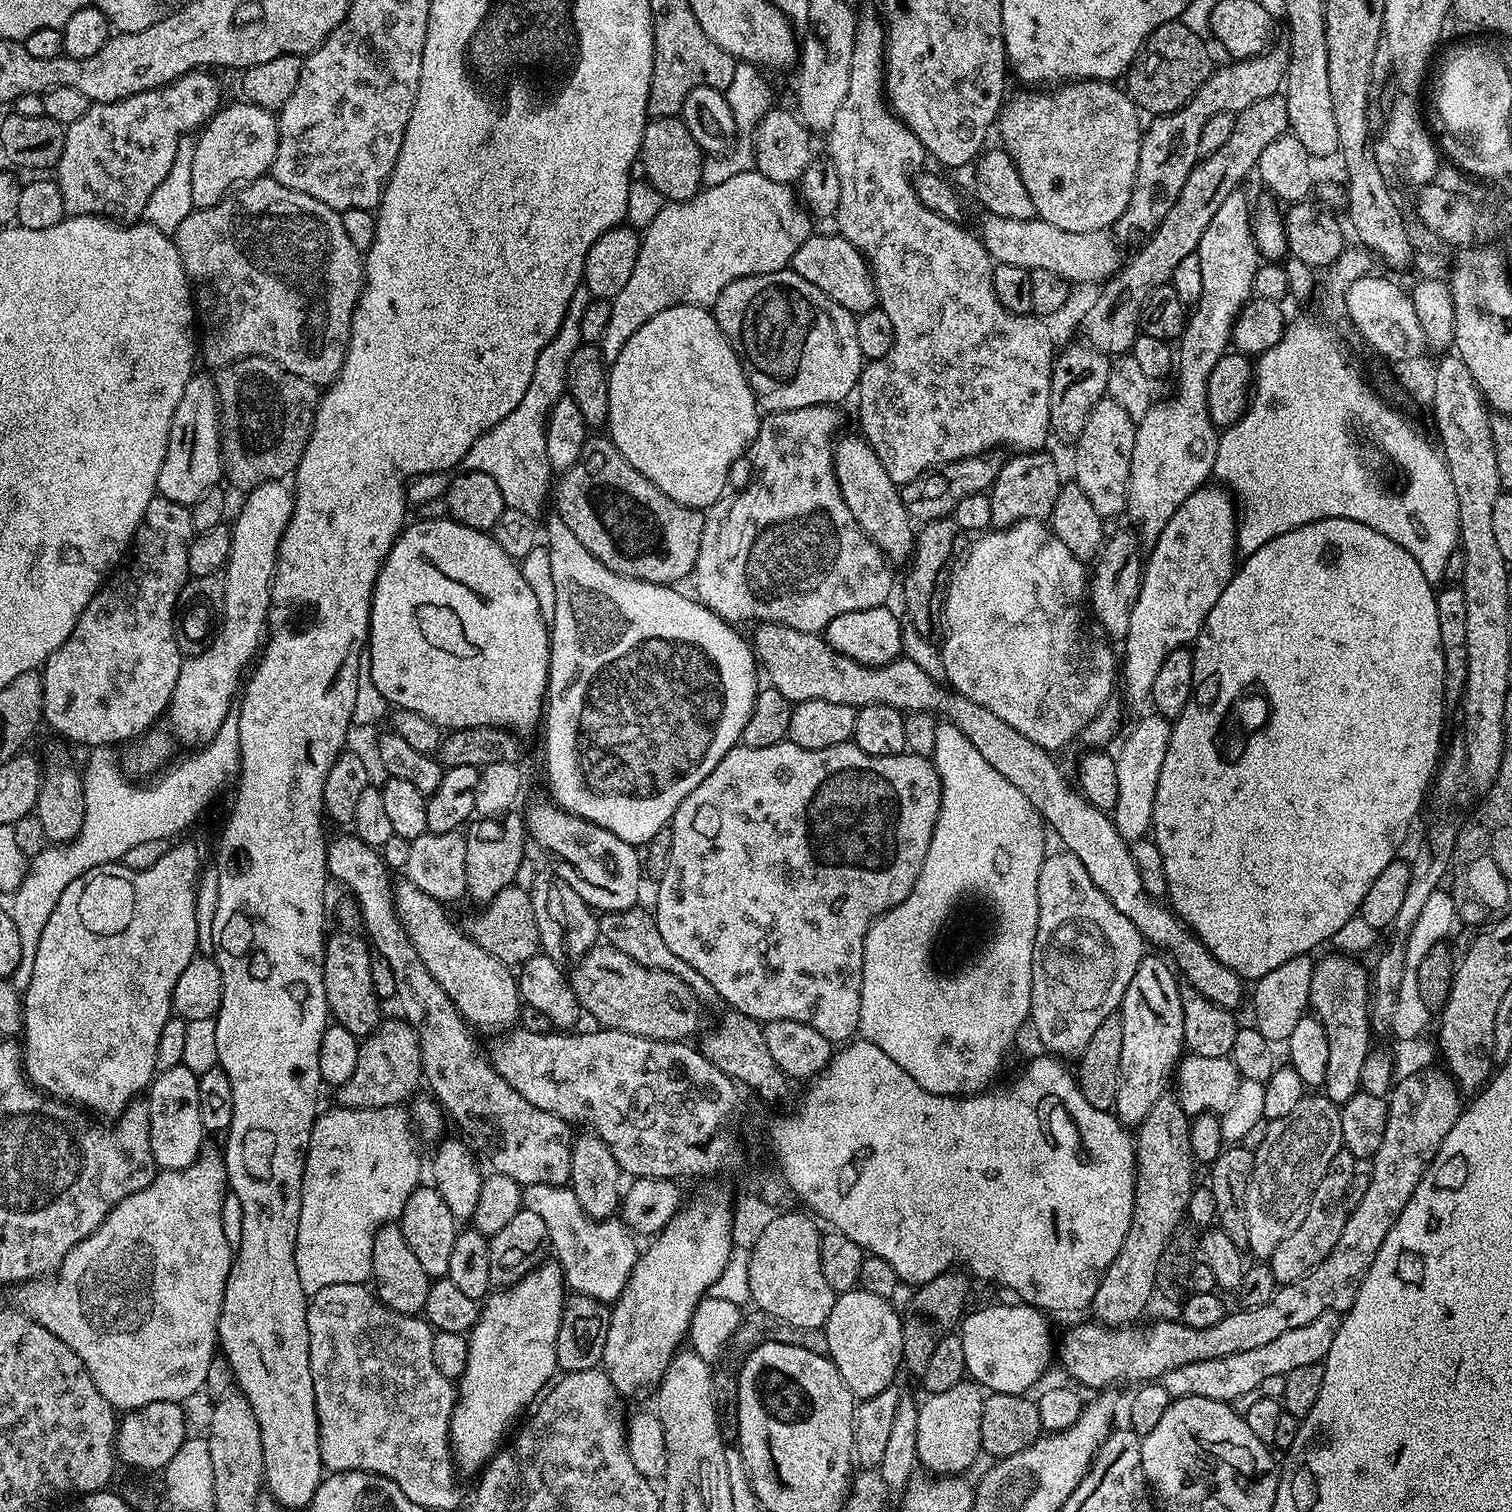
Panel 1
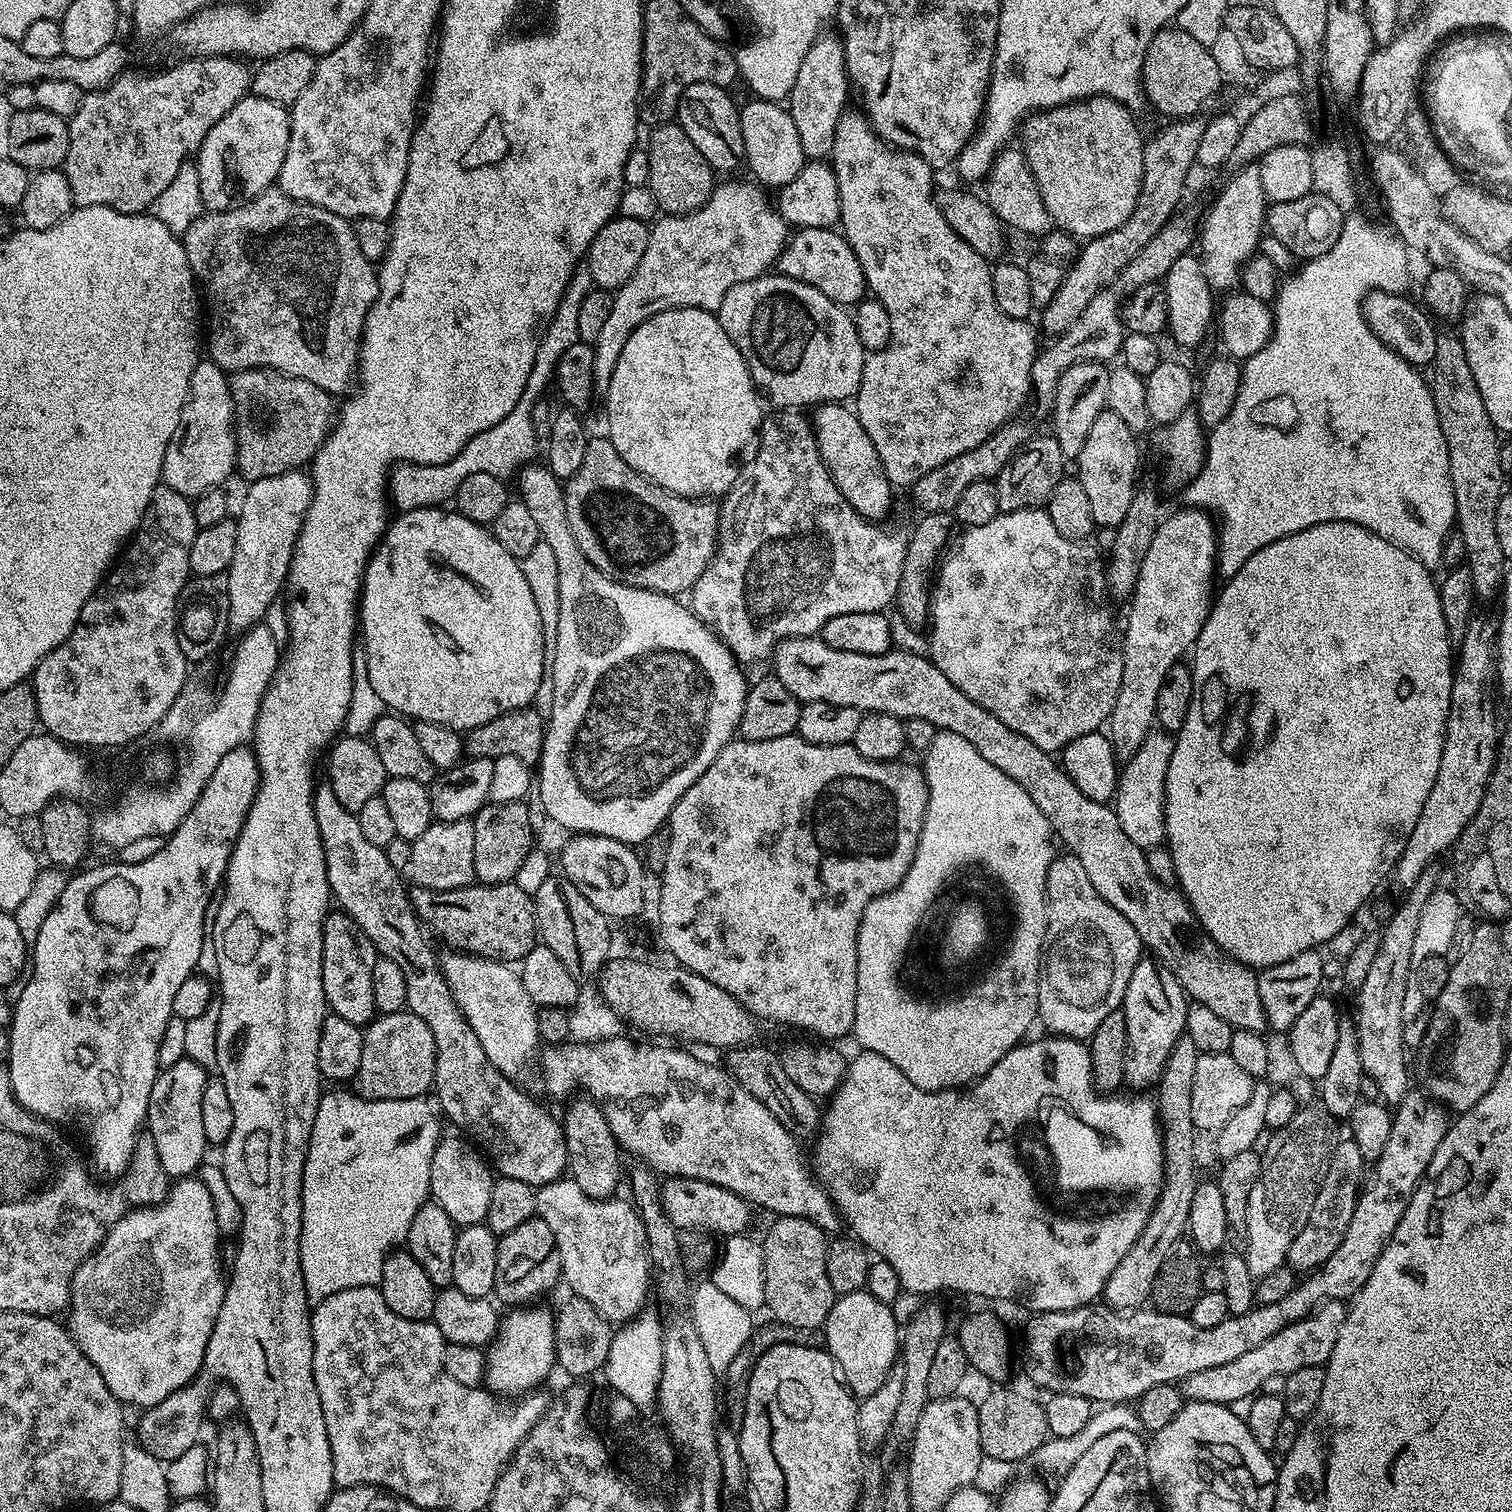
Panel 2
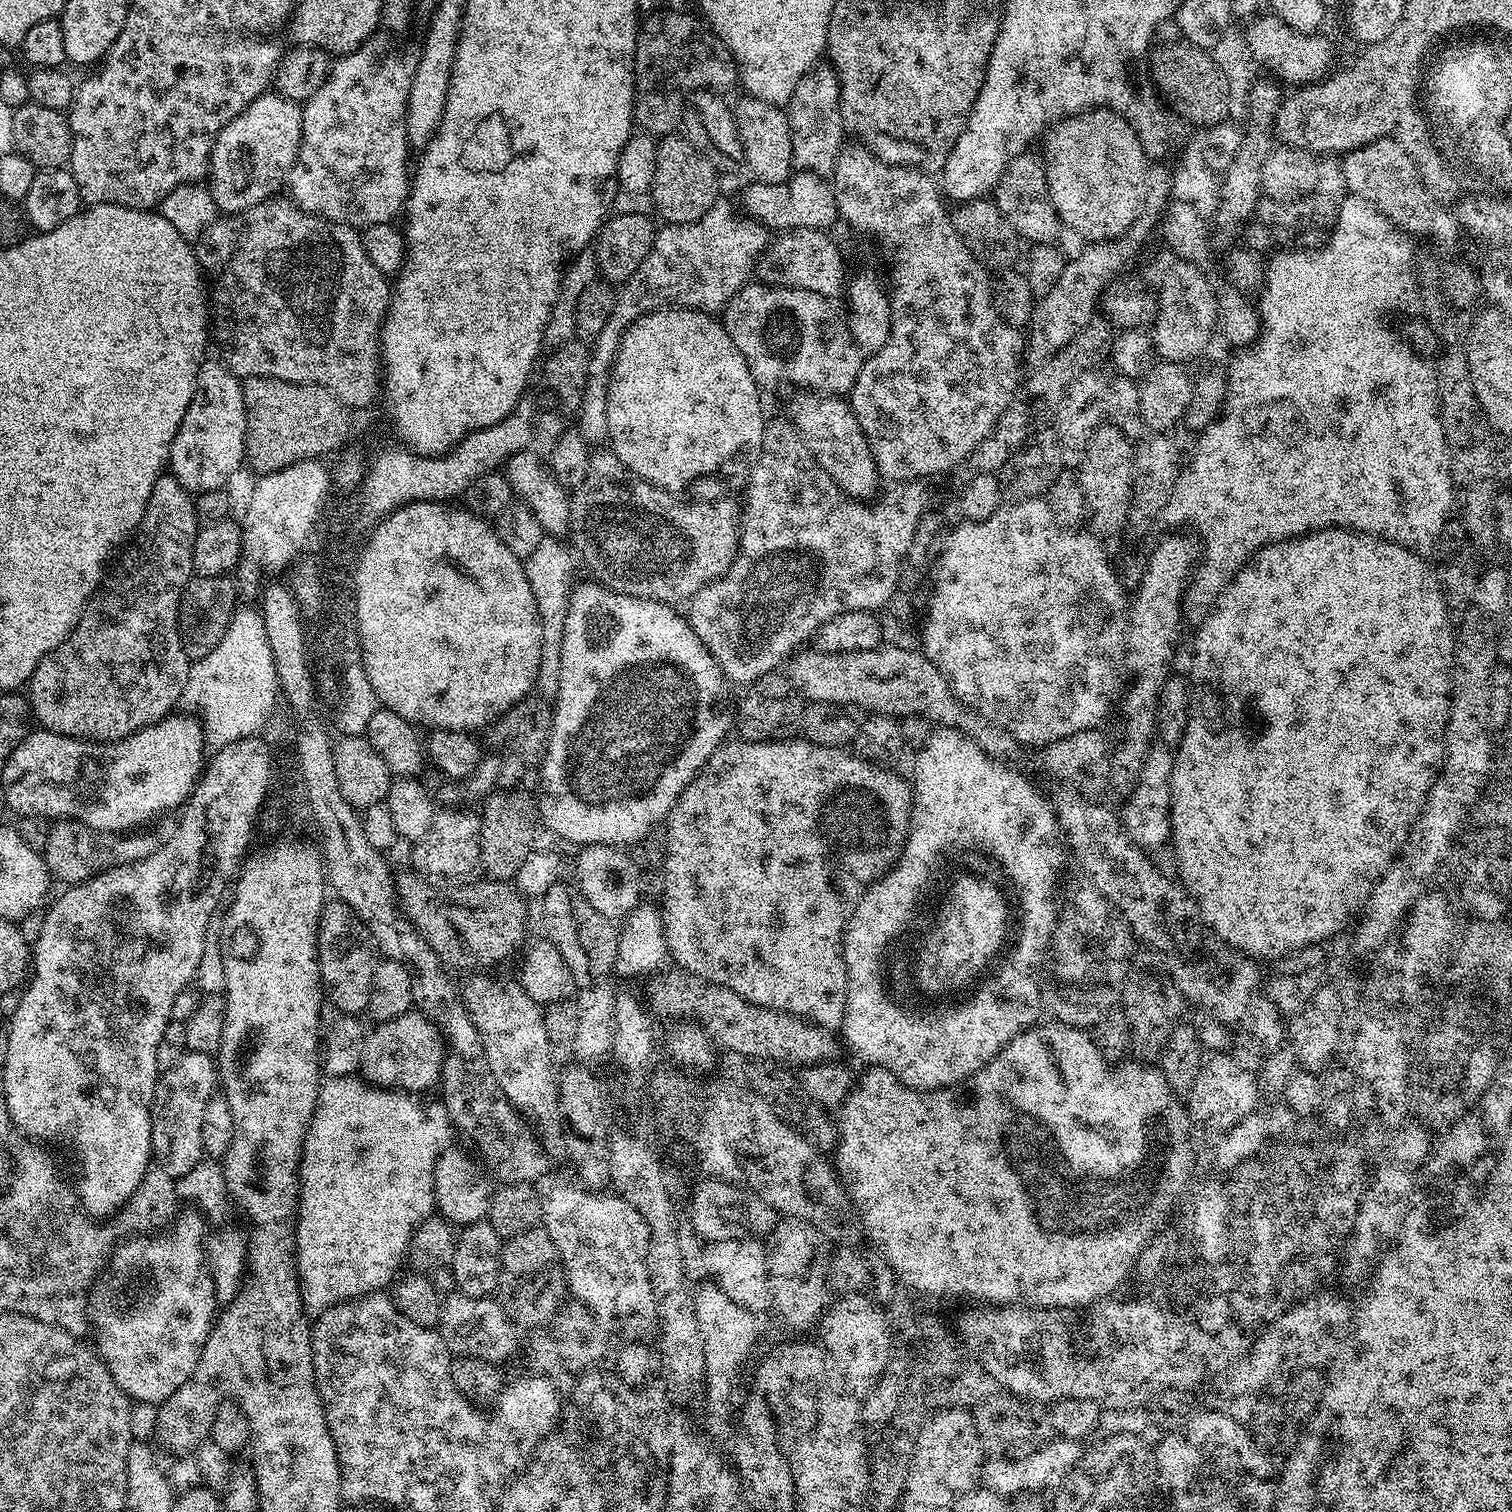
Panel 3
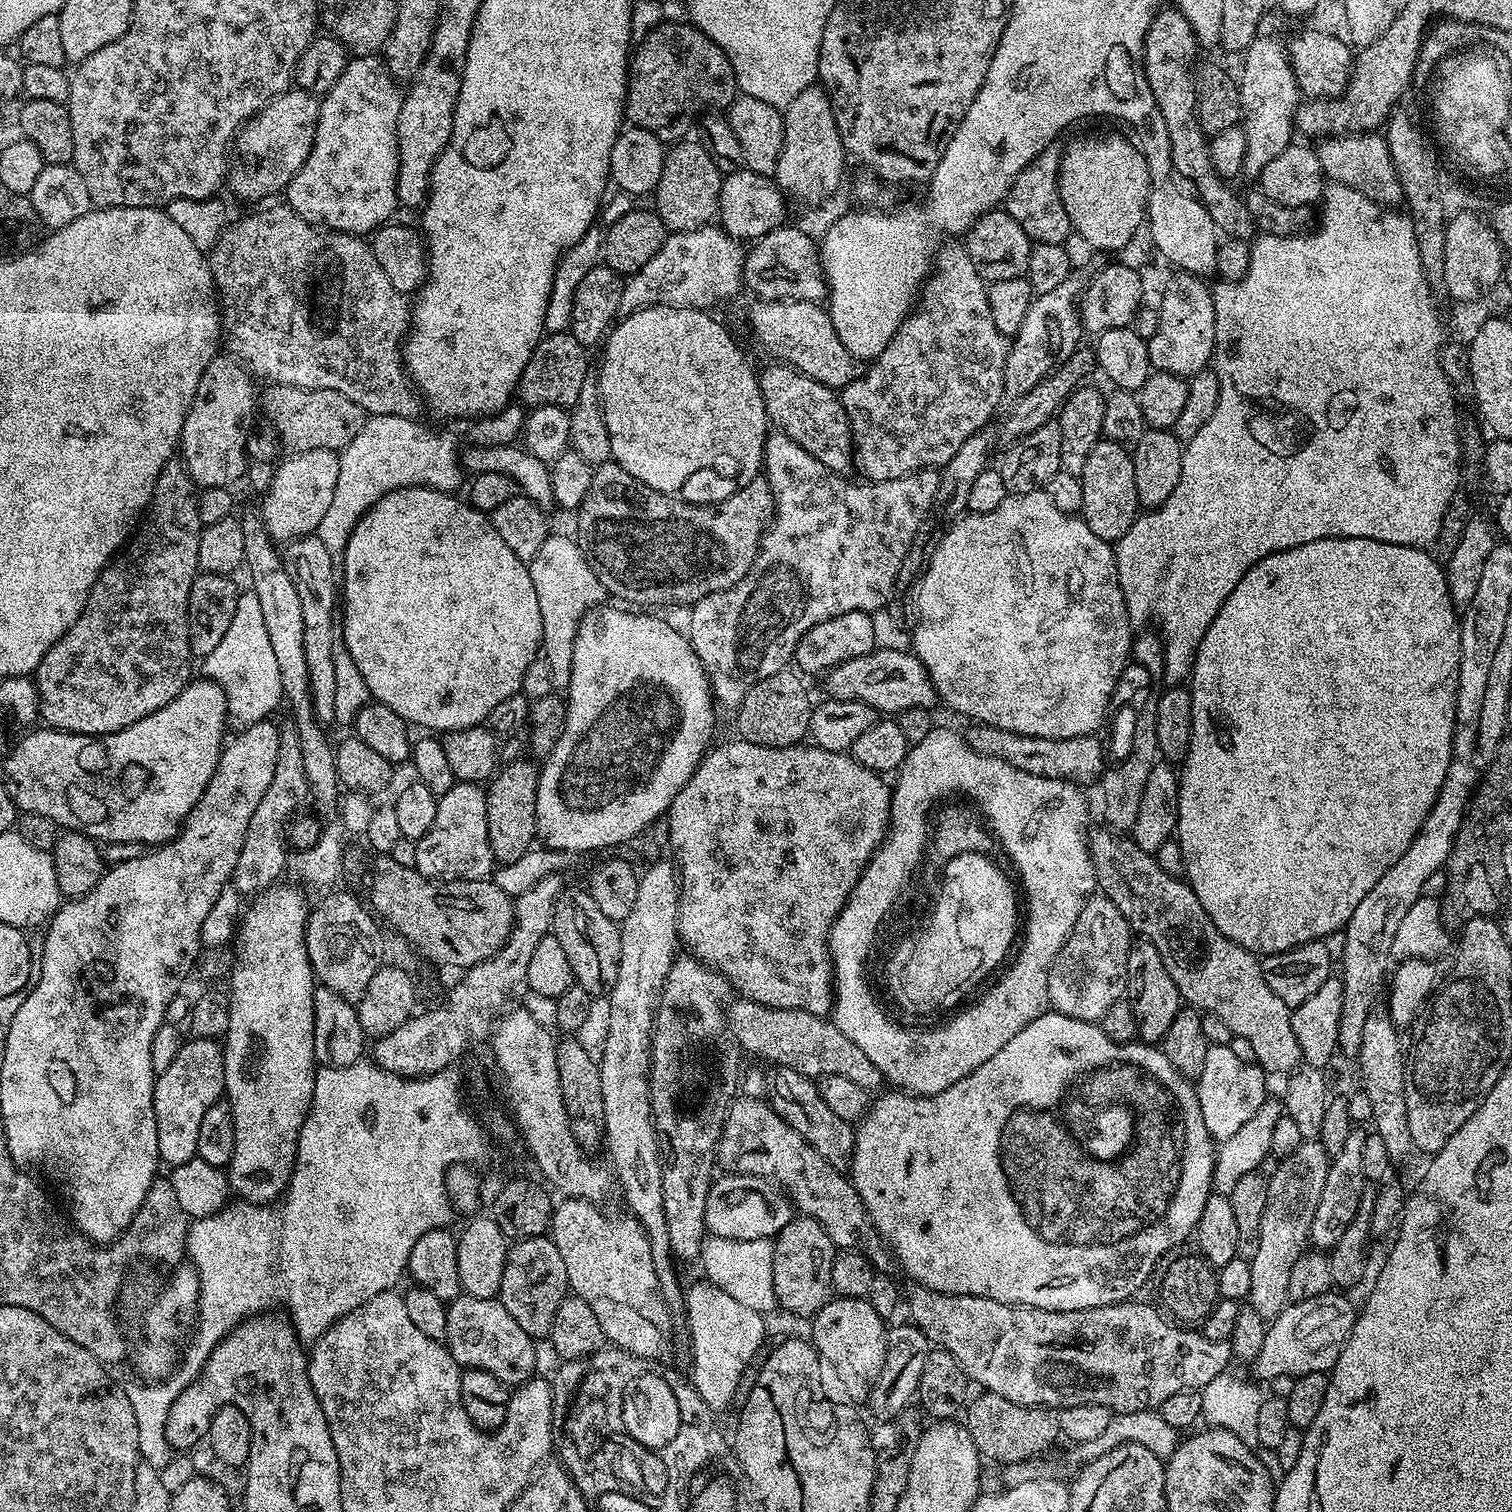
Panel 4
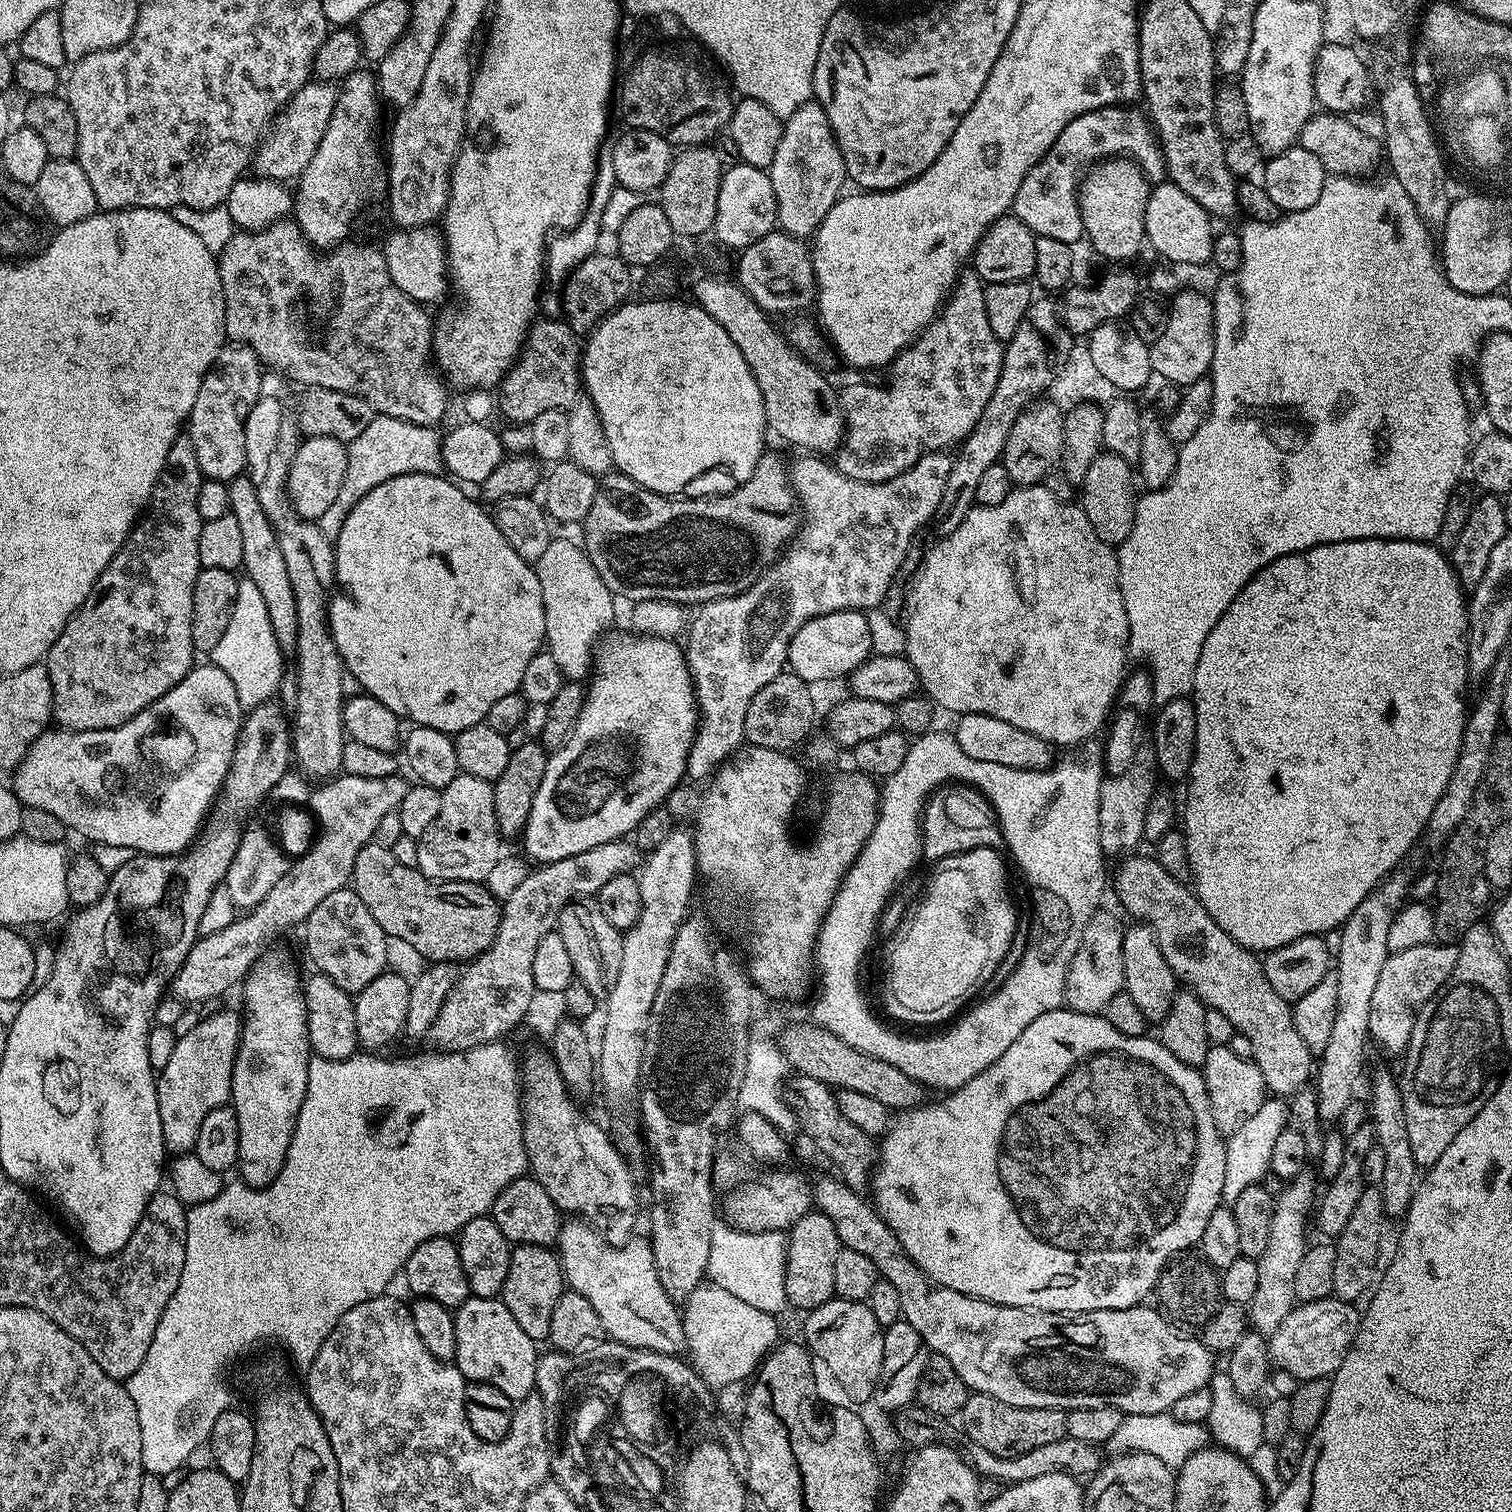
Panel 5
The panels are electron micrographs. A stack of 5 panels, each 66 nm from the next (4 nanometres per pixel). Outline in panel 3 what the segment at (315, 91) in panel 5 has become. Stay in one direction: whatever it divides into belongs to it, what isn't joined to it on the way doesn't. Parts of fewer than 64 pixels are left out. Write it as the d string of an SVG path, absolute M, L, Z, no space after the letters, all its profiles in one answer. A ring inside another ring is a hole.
M269 90L254 98L218 134L212 147L206 187L221 213L245 212L263 200L271 200L285 187L288 171L298 158L302 142L303 107L297 101Z

